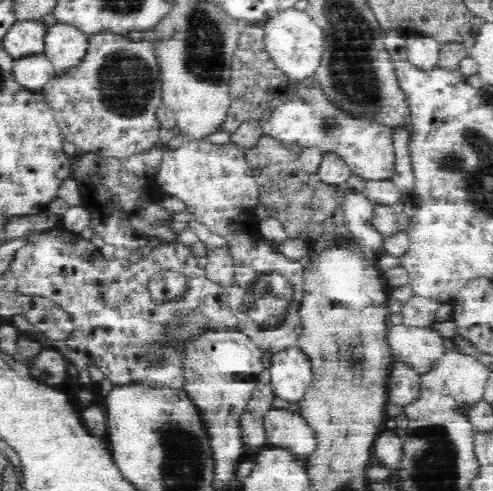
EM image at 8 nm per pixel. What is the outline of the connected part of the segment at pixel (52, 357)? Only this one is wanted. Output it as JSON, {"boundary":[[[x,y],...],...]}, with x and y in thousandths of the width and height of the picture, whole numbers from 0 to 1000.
{"boundary":[[[87,709],[81,725],[73,729],[69,743],[61,743],[61,752],[89,778],[101,784],[124,788],[136,772],[136,756],[140,739],[130,731],[130,723],[105,709]]]}

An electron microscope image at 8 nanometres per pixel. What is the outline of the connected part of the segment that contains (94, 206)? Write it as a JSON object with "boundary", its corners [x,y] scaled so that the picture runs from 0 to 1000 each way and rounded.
{"boundary":[[[316,283],[296,305],[256,322],[158,301],[140,318],[140,360],[154,369],[164,418],[181,436],[176,460],[211,497],[252,505],[264,519],[282,517],[300,501],[341,501],[363,489],[365,470],[353,462],[357,434],[329,420],[335,393],[312,367],[343,305],[337,289]]]}

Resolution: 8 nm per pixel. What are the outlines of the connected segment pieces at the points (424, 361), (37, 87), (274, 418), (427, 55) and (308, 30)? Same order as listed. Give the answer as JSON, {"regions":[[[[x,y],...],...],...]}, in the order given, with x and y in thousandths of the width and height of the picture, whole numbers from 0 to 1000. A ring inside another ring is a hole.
{"regions":[[[[811,660],[785,662],[785,699],[799,731],[819,733],[856,762],[897,717],[899,692],[884,670]]],[[[89,110],[26,122],[26,155],[41,181],[85,187],[89,175],[112,157],[114,145]]],[[[548,825],[529,843],[529,862],[544,900],[594,916],[611,933],[635,914],[633,876],[609,841]]],[[[826,71],[826,126],[852,147],[872,151],[890,126],[895,92],[872,73]]],[[[600,14],[562,20],[533,47],[533,86],[538,102],[564,147],[576,159],[625,159],[637,155],[655,114],[659,71],[649,53],[635,45],[625,22]]]]}

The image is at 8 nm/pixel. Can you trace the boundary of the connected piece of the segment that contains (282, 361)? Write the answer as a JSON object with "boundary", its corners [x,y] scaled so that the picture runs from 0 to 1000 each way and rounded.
{"boundary":[[[602,705],[552,723],[546,780],[556,809],[584,823],[604,823],[625,794],[633,768],[627,729]]]}

